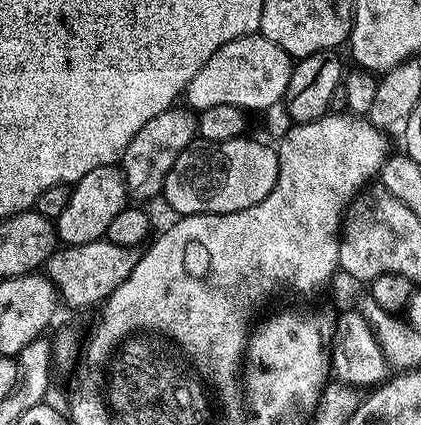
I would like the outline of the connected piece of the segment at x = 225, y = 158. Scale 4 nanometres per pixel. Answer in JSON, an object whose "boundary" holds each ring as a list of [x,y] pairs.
{"boundary":[[[250,138],[219,143],[195,141],[183,149],[162,186],[164,200],[175,216],[236,213],[264,201],[272,193],[278,176],[277,150],[269,142],[257,143]]]}

